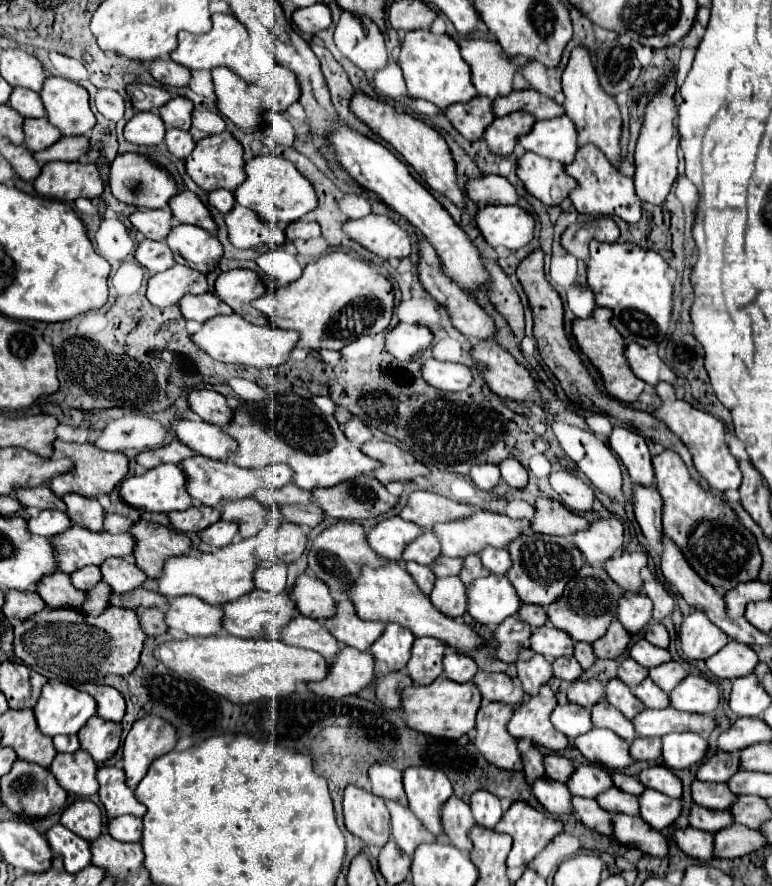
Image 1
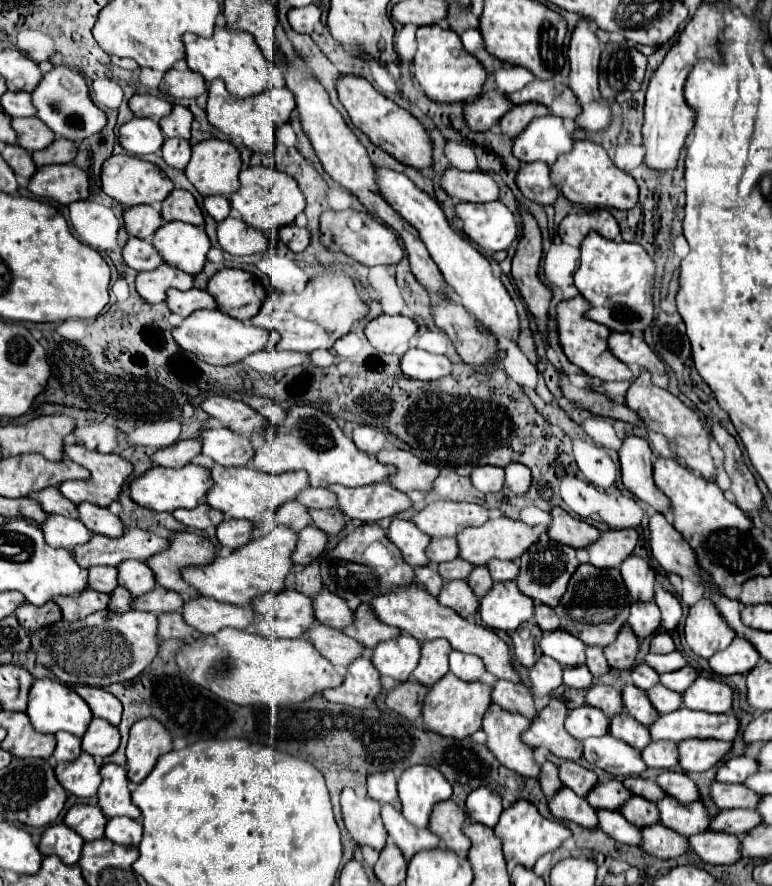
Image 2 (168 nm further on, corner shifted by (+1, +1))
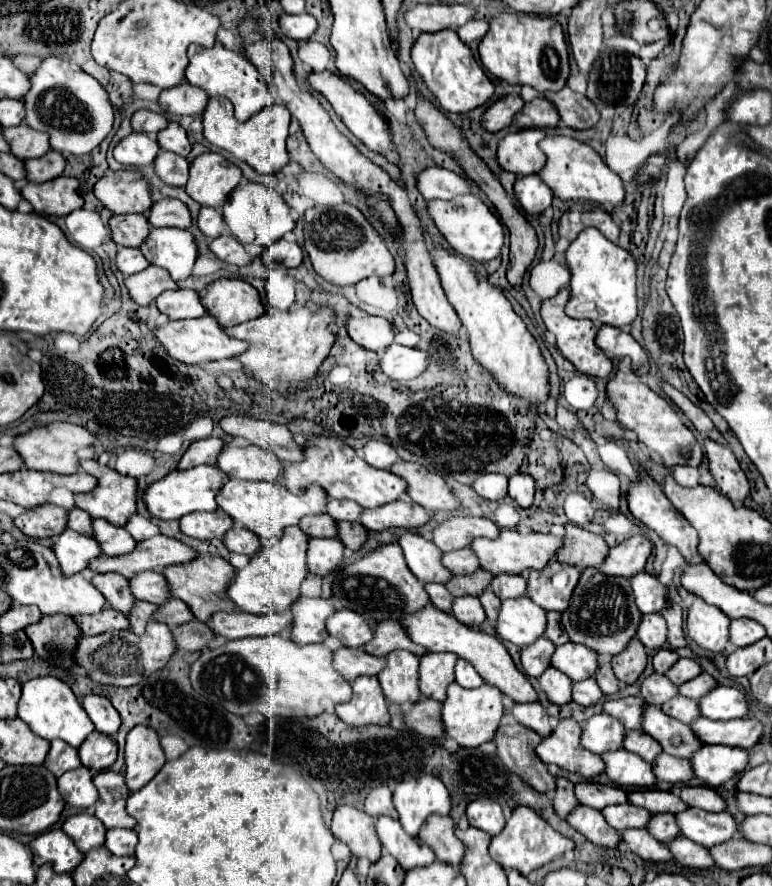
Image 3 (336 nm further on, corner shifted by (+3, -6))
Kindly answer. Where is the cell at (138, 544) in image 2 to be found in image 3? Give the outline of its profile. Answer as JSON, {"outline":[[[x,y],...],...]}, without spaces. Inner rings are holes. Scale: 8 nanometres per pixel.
{"outline":[[[157,534],[149,540],[143,540],[137,544],[137,550],[133,554],[125,554],[121,558],[109,558],[101,556],[91,562],[93,572],[117,572],[131,580],[135,574],[153,570],[153,572],[163,572],[167,566],[173,564],[185,564],[197,558],[197,552],[179,542],[177,538],[169,538],[165,534]]]}

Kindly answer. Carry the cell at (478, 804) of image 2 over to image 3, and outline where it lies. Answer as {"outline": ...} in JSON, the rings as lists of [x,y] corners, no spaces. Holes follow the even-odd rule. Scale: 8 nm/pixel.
{"outline":[[[489,798],[473,800],[467,806],[467,818],[469,818],[471,826],[475,826],[491,836],[501,834],[501,830],[505,828],[505,818],[503,818],[501,806]]]}

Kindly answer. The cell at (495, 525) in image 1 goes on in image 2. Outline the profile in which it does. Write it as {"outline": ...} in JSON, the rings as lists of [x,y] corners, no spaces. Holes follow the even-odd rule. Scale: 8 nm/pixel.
{"outline":[[[497,517],[497,519],[489,519],[485,525],[481,527],[467,527],[461,533],[455,535],[457,545],[459,545],[459,557],[475,563],[475,565],[485,565],[487,559],[515,559],[521,557],[523,551],[527,551],[527,547],[531,547],[531,543],[535,543],[535,539],[539,537],[539,533],[545,531],[541,527],[529,527],[521,521],[509,519],[509,517]]]}

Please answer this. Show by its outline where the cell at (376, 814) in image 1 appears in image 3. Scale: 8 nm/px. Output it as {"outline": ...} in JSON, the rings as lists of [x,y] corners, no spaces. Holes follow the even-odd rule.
{"outline":[[[339,806],[333,814],[331,832],[345,842],[355,858],[369,858],[377,862],[381,856],[381,842],[375,832],[375,820],[353,806]]]}

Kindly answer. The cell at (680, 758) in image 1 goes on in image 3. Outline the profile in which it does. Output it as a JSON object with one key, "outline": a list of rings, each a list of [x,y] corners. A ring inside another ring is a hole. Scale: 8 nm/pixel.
{"outline":[[[703,746],[691,758],[695,776],[713,788],[723,786],[727,780],[741,774],[747,764],[749,752],[731,746]]]}

